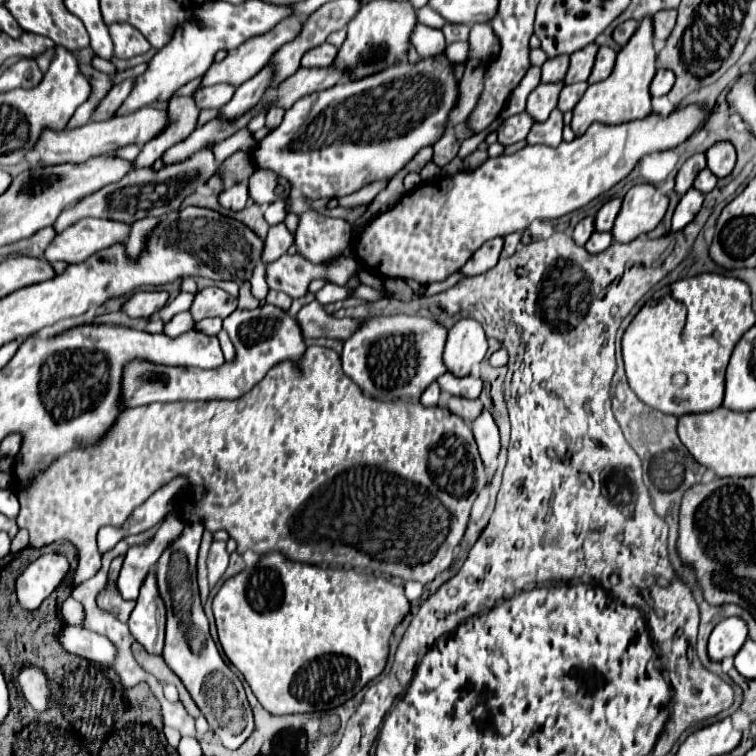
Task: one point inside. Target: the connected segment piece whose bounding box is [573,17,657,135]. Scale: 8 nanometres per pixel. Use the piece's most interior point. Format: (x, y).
(624, 95)

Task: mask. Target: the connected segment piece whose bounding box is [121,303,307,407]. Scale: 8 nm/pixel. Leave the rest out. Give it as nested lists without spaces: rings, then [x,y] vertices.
[[[261,305],[257,309],[245,311],[245,309],[235,309],[229,317],[223,319],[223,329],[229,333],[229,339],[235,345],[235,359],[233,362],[225,362],[217,369],[203,370],[189,367],[171,367],[171,365],[157,365],[151,361],[143,361],[143,359],[133,359],[123,367],[123,379],[121,379],[121,405],[125,407],[137,407],[137,405],[149,405],[149,403],[169,403],[169,401],[209,401],[209,399],[237,399],[241,397],[245,391],[249,391],[249,387],[253,387],[255,383],[259,383],[265,373],[283,363],[283,361],[291,361],[297,363],[301,359],[301,355],[305,353],[307,345],[303,341],[303,333],[301,327],[297,323],[295,317],[289,315],[289,311],[283,311],[279,307],[273,305]]]

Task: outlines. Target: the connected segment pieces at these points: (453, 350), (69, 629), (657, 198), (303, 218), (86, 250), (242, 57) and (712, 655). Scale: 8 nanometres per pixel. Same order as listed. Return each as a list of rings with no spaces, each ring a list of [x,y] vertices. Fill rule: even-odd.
[[[461,319],[449,329],[443,363],[455,377],[471,375],[475,365],[483,361],[485,353],[487,337],[475,319]]]
[[[65,623],[59,629],[59,633],[55,633],[55,637],[65,651],[85,657],[89,661],[97,661],[101,665],[111,663],[115,657],[115,651],[113,651],[113,645],[109,643],[109,639],[99,633],[89,631],[85,627]]]
[[[649,183],[635,185],[623,197],[621,211],[611,229],[613,241],[629,243],[643,233],[653,231],[667,211],[669,199],[659,195],[657,189]]]
[[[289,193],[285,197],[285,211],[287,213],[295,213],[299,217],[297,223],[297,231],[295,231],[295,245],[297,251],[309,259],[311,263],[323,263],[329,257],[335,257],[337,253],[341,253],[349,243],[351,243],[351,225],[343,219],[335,219],[335,217],[327,217],[323,213],[319,213],[317,209],[313,209],[305,197],[301,195],[293,195]]]
[[[85,217],[69,225],[53,239],[45,251],[49,263],[65,261],[69,265],[85,261],[89,255],[107,249],[117,243],[125,243],[129,237],[129,225],[111,219]]]
[[[289,17],[289,19],[285,19],[285,23],[279,23],[273,31],[269,31],[269,35],[259,35],[257,39],[249,39],[249,43],[241,43],[241,47],[229,51],[229,55],[223,61],[211,63],[207,73],[201,77],[201,83],[197,89],[217,85],[217,83],[231,83],[231,85],[239,87],[245,79],[251,79],[255,73],[259,73],[267,65],[269,55],[273,55],[273,51],[277,51],[277,47],[281,47],[281,43],[287,43],[289,39],[293,39],[293,35],[297,35],[299,29],[301,29],[301,19]]]
[[[739,617],[723,619],[711,633],[707,643],[707,653],[711,661],[723,661],[725,657],[735,657],[747,639],[747,625]]]

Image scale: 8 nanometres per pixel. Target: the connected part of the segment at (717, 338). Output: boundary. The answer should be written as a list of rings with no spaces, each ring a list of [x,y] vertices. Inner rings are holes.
[[[701,273],[695,277],[679,279],[663,289],[659,289],[633,317],[623,333],[623,363],[629,379],[629,387],[635,395],[663,413],[681,417],[685,413],[707,413],[723,403],[725,389],[725,369],[733,347],[743,337],[747,329],[755,325],[755,313],[751,309],[751,293],[745,281],[737,277],[727,277],[721,273]],[[675,373],[685,373],[687,383],[675,387],[671,377]]]

